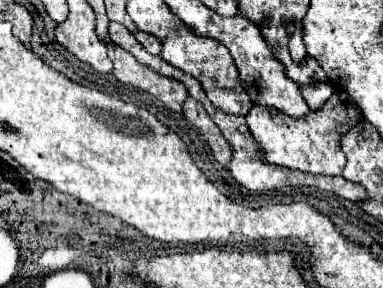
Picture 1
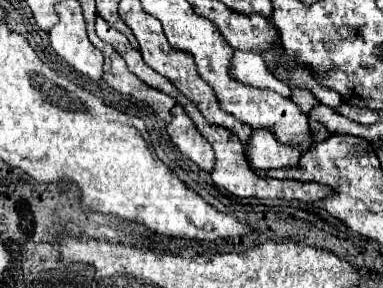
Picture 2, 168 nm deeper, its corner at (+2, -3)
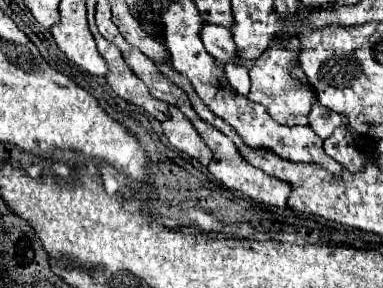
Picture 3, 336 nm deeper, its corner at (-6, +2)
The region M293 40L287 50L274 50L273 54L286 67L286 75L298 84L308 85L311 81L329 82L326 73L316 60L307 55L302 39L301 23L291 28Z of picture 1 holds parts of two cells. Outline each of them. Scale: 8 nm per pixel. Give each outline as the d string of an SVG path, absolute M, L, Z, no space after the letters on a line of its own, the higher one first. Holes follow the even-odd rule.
M297 23L291 28L293 33L293 40L290 41L287 51L290 53L291 59L296 64L305 63L307 52L302 39L301 23Z
M274 50L273 54L277 60L284 64L286 75L294 82L302 85L308 85L311 81L318 81L318 83L329 82L329 78L322 71L322 67L309 55L307 55L305 63L298 65L291 59L290 53L287 50Z

